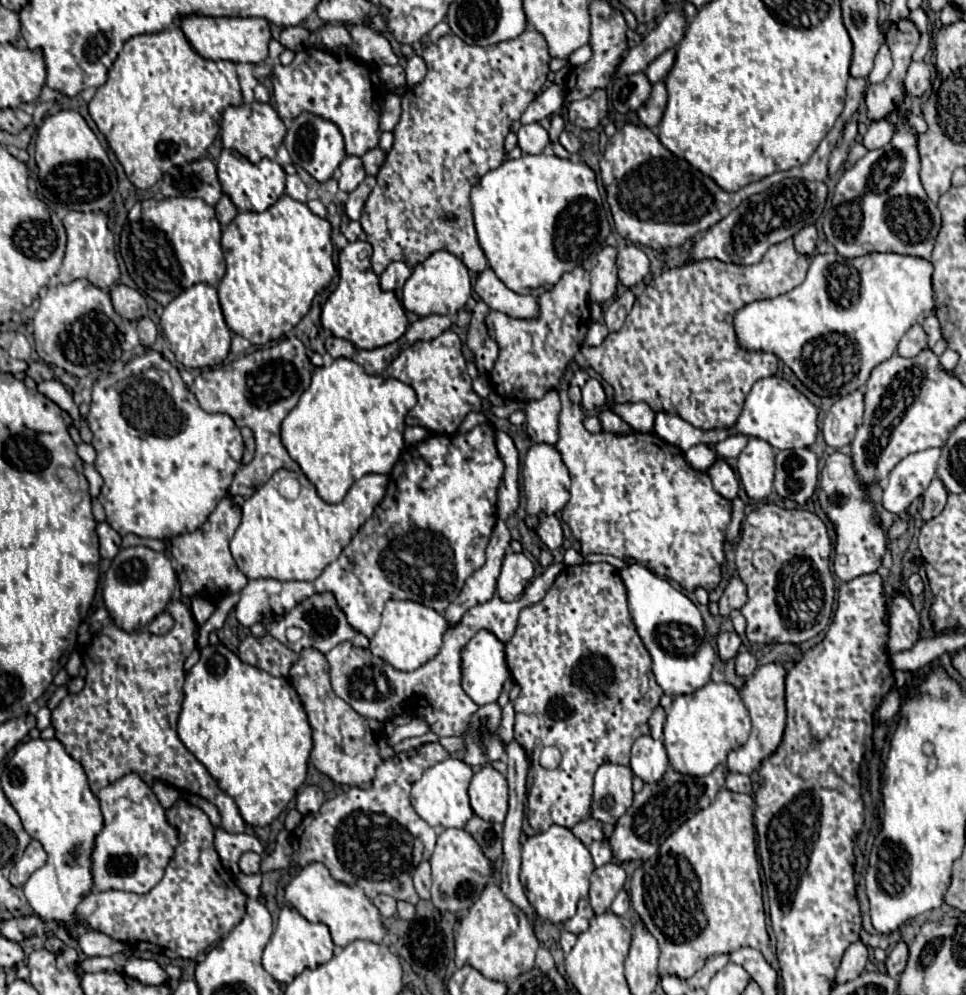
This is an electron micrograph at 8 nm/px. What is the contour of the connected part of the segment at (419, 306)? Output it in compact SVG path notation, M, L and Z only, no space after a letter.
M440 250L430 254L424 262L420 262L412 270L412 276L406 280L402 290L402 304L408 312L414 312L418 316L442 314L452 318L458 314L458 310L464 308L470 294L472 294L472 284L470 284L468 268L454 254Z

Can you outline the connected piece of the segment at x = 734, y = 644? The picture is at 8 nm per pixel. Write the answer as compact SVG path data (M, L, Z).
M720 632L718 634L718 654L720 654L720 658L724 662L734 658L738 654L740 644L742 644L742 640L736 632Z

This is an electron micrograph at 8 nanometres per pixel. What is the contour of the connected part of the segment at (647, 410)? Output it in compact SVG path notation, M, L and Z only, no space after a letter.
M636 402L636 404L626 404L624 406L628 414L624 414L624 420L636 430L636 432L652 432L654 430L654 412L646 402Z

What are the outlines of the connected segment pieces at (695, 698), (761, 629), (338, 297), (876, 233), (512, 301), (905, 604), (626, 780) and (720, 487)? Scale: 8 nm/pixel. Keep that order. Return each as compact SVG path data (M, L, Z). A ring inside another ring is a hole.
M708 682L698 692L676 696L672 702L672 708L666 712L666 724L664 724L664 748L668 752L670 766L688 776L706 776L710 774L718 764L726 762L726 756L730 750L742 746L748 740L750 734L750 716L746 712L746 706L740 700L738 690L728 682Z
M764 504L754 508L744 524L742 536L736 546L738 576L748 586L748 600L742 606L746 618L746 638L756 644L802 644L820 634L830 622L834 604L834 582L830 574L830 538L824 522L804 508L780 508Z
M362 240L348 244L340 252L338 256L340 282L336 290L328 296L320 314L320 322L326 330L364 350L374 350L378 346L396 342L406 332L408 326L404 308L394 296L394 292L384 292L380 288L378 276L370 268L370 252L372 252L370 244Z
M902 120L890 144L870 150L852 168L844 170L832 196L832 208L824 216L826 240L840 256L856 258L870 252L896 252L930 258L942 216L922 188L914 136L916 132Z
M490 268L478 274L474 292L488 304L490 310L504 312L512 318L538 316L538 300L530 294L516 294L514 290L506 288Z
M898 594L890 600L888 626L890 626L888 634L890 654L910 650L920 640L920 618L904 594Z
M602 764L594 776L592 818L616 824L632 804L632 770L618 764Z
M718 458L718 460L706 470L706 474L710 476L714 490L716 490L720 496L726 496L728 500L734 500L734 496L738 496L740 482L738 482L734 470L726 464L724 458Z

